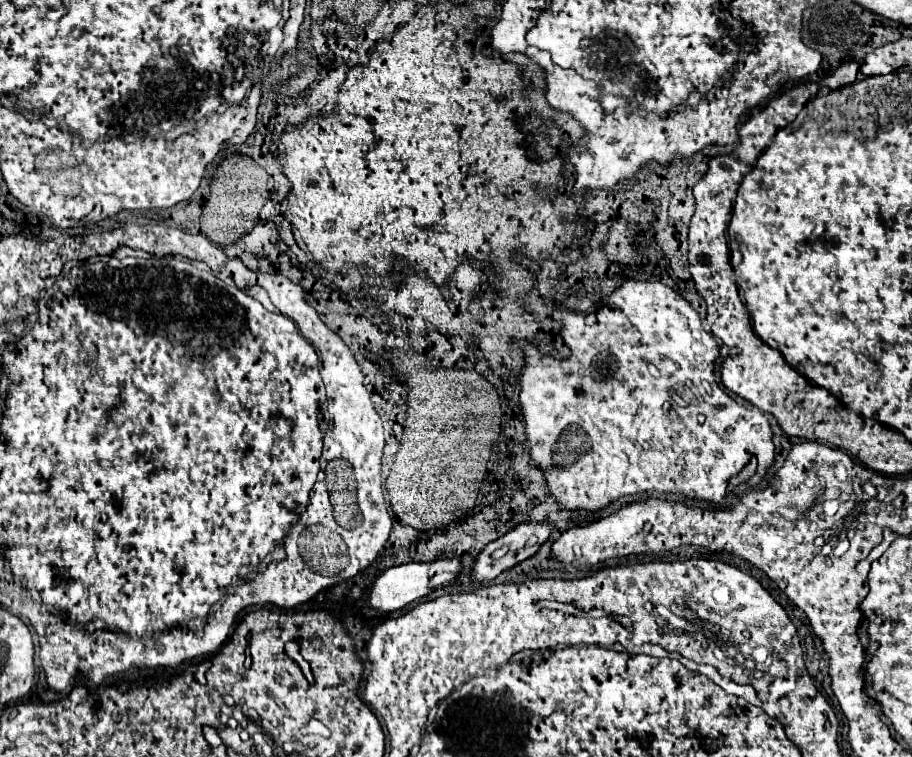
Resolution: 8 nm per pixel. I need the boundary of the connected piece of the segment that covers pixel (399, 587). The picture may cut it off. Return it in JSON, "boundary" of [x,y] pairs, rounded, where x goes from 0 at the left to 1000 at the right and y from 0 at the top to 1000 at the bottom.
{"boundary":[[[500,737],[476,740],[476,742],[450,742],[450,745],[425,750],[410,766],[410,774],[404,787],[404,801],[410,806],[419,806],[419,808],[439,806],[447,801],[450,795],[461,793],[463,787],[471,785],[476,777],[496,771],[502,756],[504,756],[504,742]]]}

